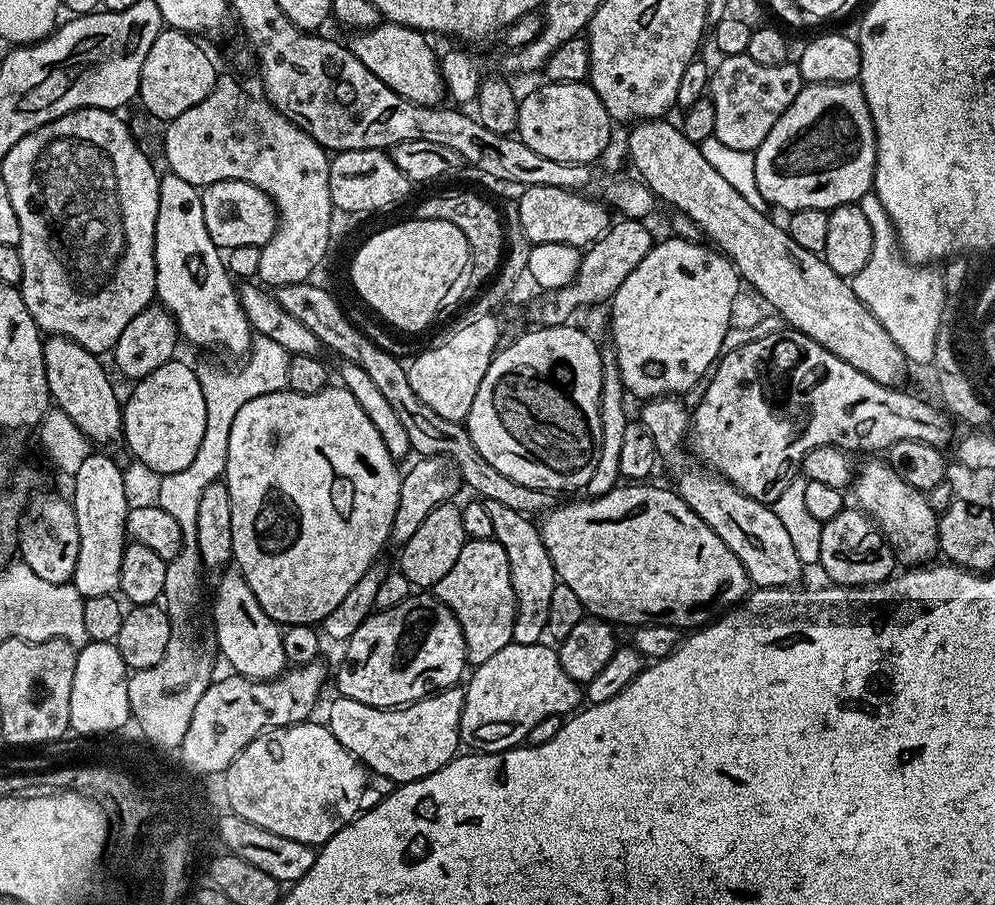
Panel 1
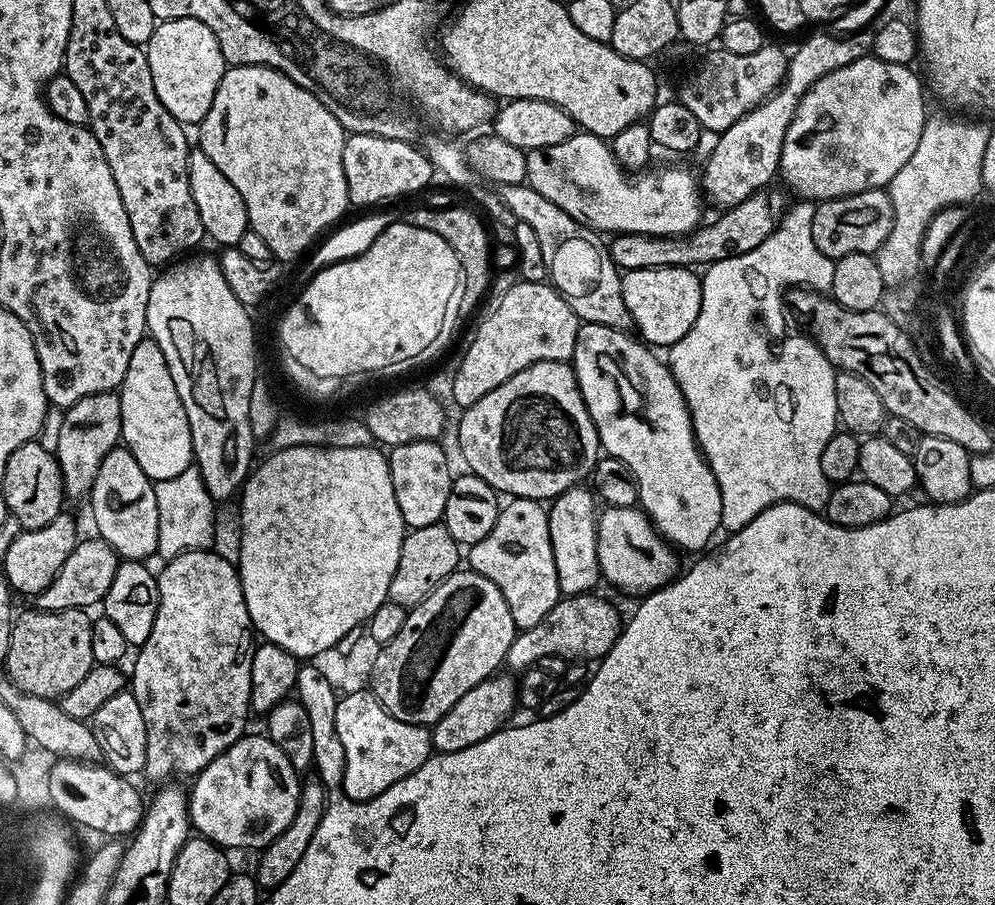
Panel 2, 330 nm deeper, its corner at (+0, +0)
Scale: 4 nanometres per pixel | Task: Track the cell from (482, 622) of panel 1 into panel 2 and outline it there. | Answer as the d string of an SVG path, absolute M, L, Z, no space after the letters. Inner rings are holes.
M512 498L507 503L501 507L490 534L467 549L466 564L502 590L502 598L506 598L506 606L510 606L517 629L523 630L538 626L562 597L558 570L554 570L547 507L539 500Z

